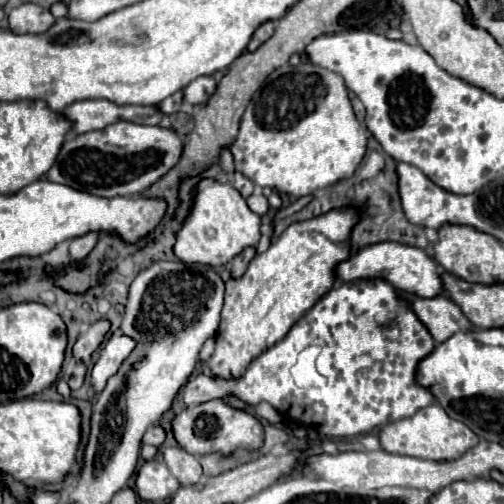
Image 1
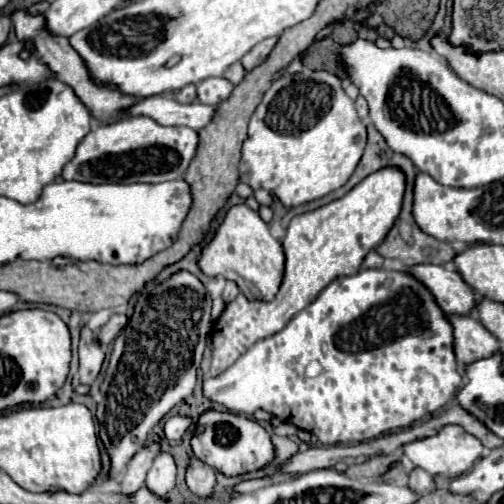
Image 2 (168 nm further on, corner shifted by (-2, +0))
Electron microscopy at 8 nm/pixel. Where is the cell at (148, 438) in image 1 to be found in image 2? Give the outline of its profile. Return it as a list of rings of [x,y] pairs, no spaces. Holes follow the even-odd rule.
[[[172,416],[172,418],[168,418],[166,424],[164,424],[164,438],[166,438],[166,442],[170,442],[170,444],[178,442],[182,438],[182,434],[188,430],[190,424],[192,422],[188,418],[184,418],[184,416]]]

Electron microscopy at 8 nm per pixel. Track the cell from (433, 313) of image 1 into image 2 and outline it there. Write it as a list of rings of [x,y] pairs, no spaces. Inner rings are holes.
[[[450,314],[448,322],[454,330],[454,352],[458,366],[464,366],[464,362],[474,362],[476,358],[486,358],[492,350],[500,350],[496,338],[476,318]]]

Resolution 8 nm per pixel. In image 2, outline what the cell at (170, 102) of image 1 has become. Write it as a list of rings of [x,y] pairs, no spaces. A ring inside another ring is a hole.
[[[188,84],[188,86],[184,86],[182,90],[178,90],[176,92],[176,96],[174,96],[180,104],[190,104],[190,102],[196,102],[196,86],[194,84]]]

